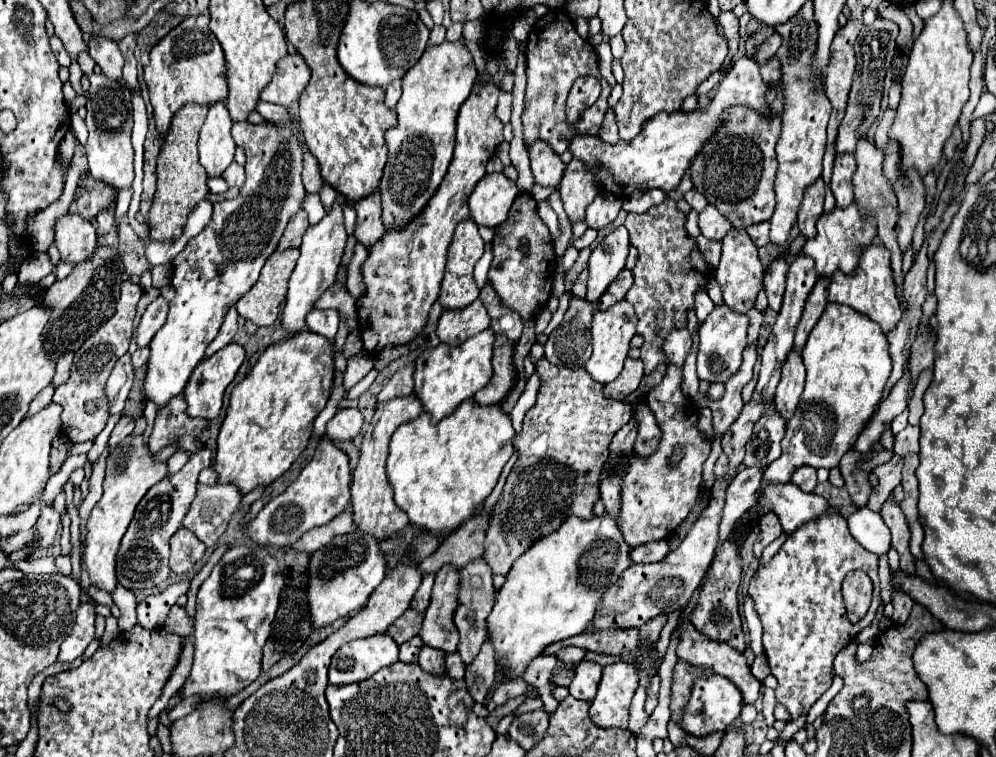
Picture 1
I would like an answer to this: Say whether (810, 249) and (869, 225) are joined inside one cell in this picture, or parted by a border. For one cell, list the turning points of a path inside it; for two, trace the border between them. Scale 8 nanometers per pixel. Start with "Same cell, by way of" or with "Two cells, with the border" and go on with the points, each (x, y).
Same cell, by way of (866, 237)

